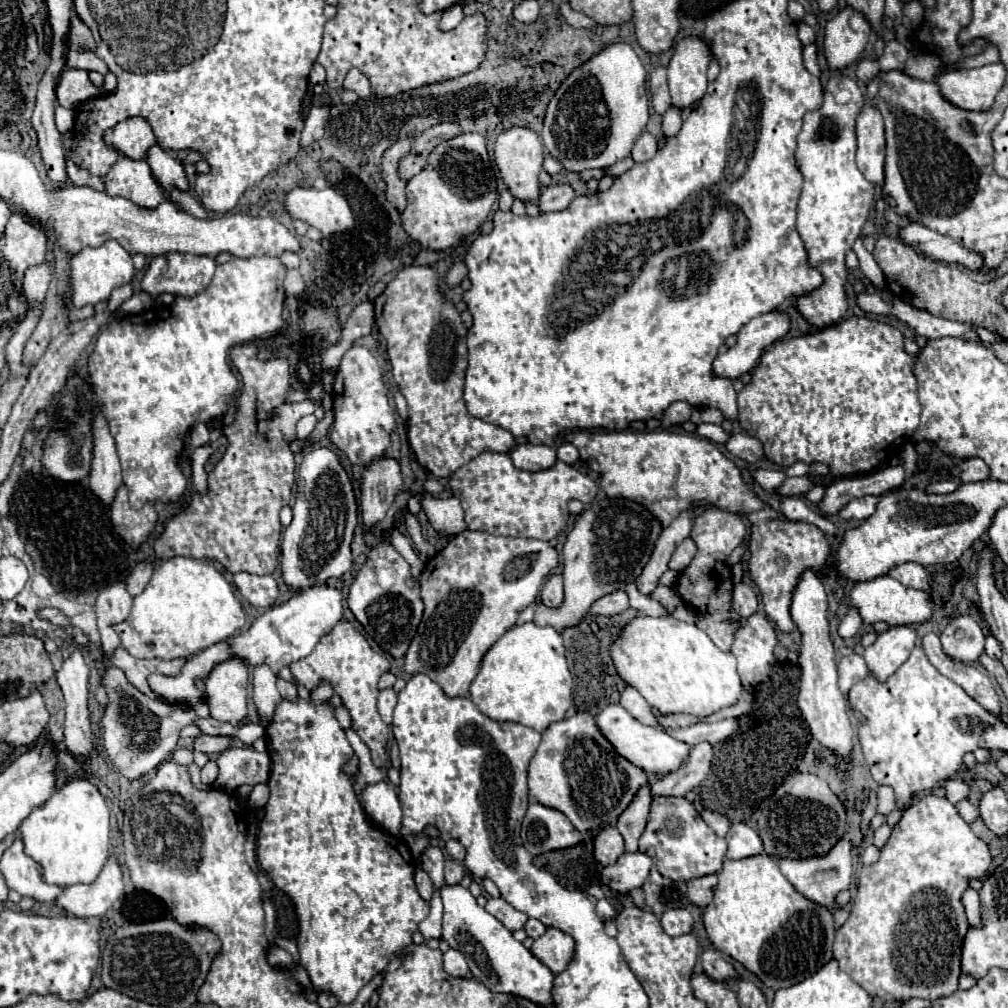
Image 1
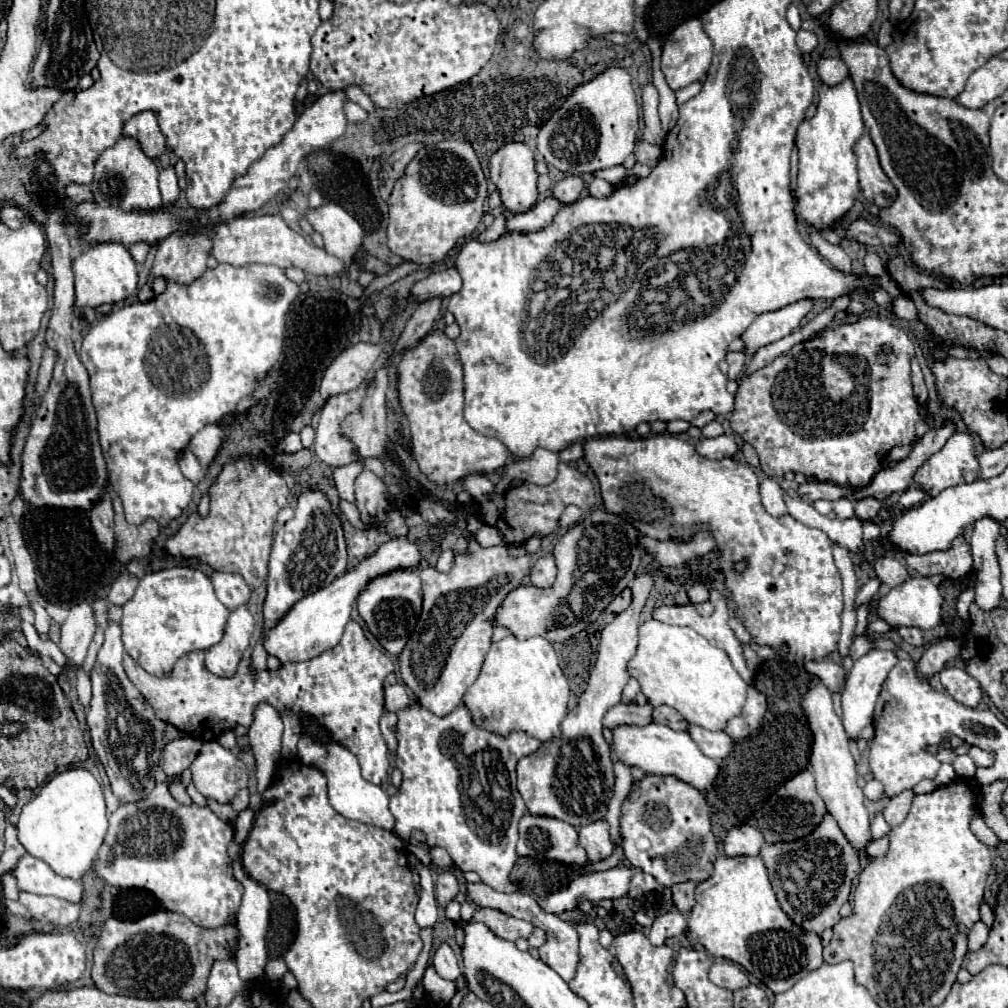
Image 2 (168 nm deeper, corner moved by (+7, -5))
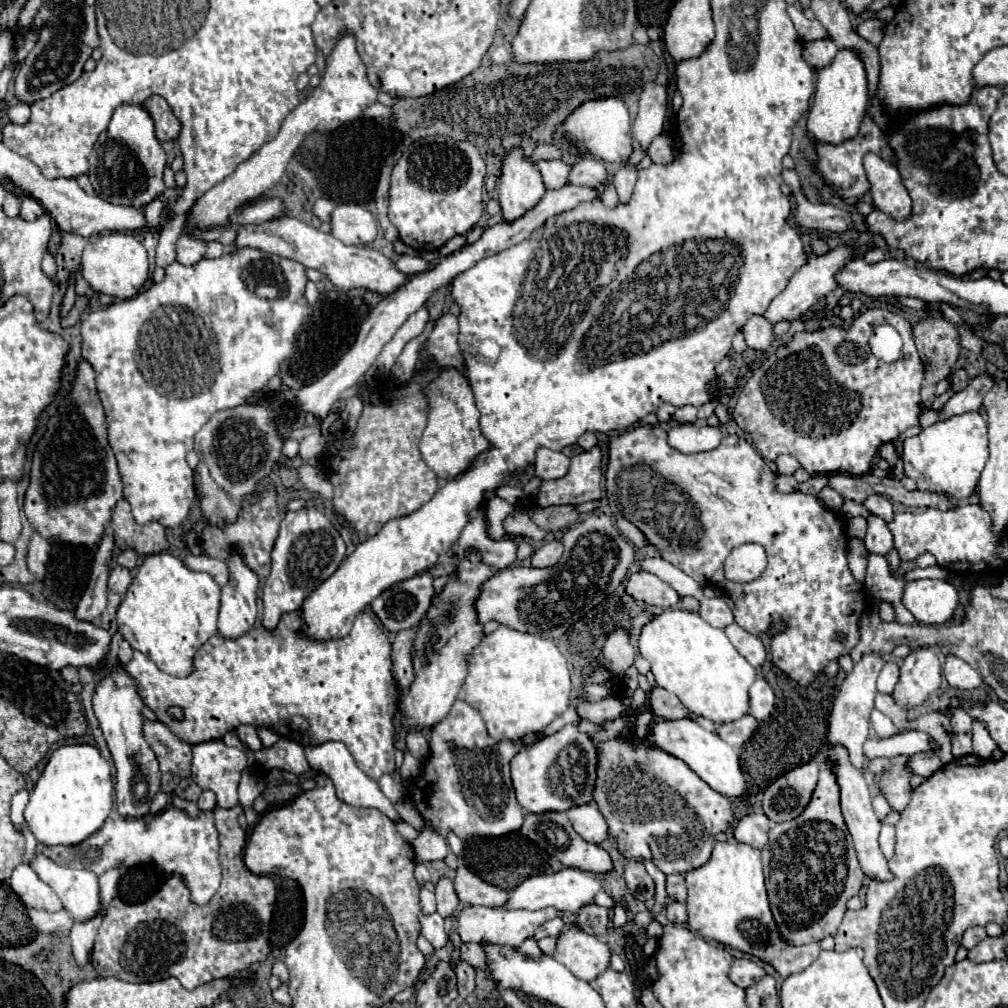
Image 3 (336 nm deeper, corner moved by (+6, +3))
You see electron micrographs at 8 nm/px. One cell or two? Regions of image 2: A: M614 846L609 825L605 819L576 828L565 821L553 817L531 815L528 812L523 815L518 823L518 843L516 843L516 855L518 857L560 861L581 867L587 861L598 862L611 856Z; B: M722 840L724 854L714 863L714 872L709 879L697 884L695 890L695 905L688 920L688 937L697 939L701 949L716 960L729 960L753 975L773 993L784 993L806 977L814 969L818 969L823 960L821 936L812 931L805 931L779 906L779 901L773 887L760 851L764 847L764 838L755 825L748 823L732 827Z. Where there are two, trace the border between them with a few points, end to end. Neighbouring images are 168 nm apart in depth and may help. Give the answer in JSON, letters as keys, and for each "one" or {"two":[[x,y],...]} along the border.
{"A":{"two":[[577,828],[578,843],[588,860]]},"B":{"two":[[723,855],[741,855],[759,856]]}}

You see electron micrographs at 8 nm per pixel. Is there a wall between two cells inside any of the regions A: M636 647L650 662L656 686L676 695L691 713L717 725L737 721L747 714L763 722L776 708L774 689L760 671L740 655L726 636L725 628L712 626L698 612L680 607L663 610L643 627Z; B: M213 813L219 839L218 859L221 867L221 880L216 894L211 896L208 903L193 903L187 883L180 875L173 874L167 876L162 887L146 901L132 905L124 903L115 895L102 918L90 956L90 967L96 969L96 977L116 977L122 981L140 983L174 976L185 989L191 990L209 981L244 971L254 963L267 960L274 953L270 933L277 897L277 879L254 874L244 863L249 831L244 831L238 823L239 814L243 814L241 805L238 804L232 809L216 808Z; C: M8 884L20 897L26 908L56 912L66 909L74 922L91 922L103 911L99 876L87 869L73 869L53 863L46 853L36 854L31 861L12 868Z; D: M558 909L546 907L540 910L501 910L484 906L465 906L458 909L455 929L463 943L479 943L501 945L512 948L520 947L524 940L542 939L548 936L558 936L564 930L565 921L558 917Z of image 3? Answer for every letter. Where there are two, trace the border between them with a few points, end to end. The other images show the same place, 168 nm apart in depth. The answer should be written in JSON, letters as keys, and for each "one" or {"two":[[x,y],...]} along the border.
{"A":{"two":[[759,674],[748,690],[749,713]]},"B":"one","C":{"two":[[29,862],[33,870],[59,898],[63,908]]},"D":{"two":[[557,917],[555,916],[545,921],[534,932],[533,937]]}}

